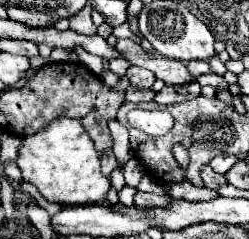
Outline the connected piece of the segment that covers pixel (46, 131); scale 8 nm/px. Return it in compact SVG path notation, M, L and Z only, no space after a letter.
M60 117L46 125L42 131L24 137L18 149L18 167L24 181L32 183L42 193L42 197L60 205L104 203L110 189L108 177L102 175L100 155L92 139L80 121L68 117Z

